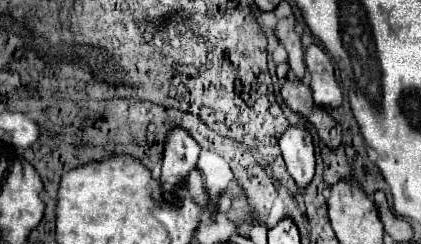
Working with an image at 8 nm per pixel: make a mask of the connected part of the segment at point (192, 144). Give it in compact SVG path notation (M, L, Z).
M176 126L166 134L164 166L160 180L168 202L178 204L178 198L174 196L174 184L186 180L190 168L194 168L198 162L198 154L200 154L198 142L184 128Z

